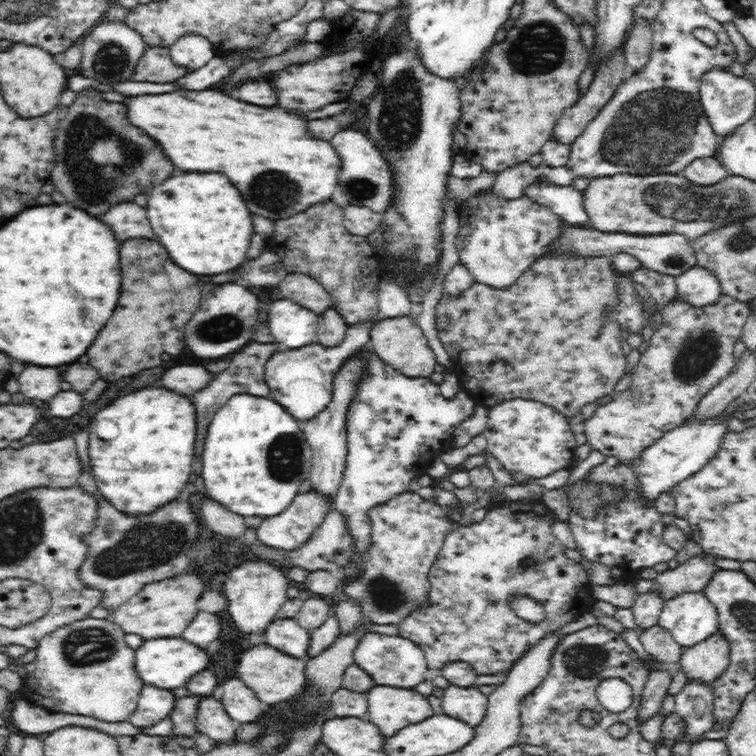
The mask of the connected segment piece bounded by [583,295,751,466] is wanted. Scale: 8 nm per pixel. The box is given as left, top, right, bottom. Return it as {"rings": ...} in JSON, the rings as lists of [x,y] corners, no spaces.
{"rings":[[[722,295],[716,304],[705,307],[695,307],[677,298],[661,308],[663,321],[655,329],[649,340],[648,348],[641,354],[633,369],[631,385],[620,391],[612,401],[598,406],[592,417],[584,423],[584,433],[592,449],[599,450],[604,456],[618,458],[619,462],[637,462],[642,451],[651,447],[662,435],[682,425],[693,416],[697,404],[721,380],[724,380],[733,370],[734,346],[741,338],[743,326],[746,324],[751,311],[746,301]]]}

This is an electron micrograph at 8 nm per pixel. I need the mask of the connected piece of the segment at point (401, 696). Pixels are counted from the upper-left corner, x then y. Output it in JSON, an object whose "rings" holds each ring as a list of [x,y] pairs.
{"rings":[[[376,685],[367,692],[366,718],[379,728],[385,738],[394,736],[399,730],[406,728],[406,725],[416,724],[434,715],[434,710],[426,697],[412,689]]]}

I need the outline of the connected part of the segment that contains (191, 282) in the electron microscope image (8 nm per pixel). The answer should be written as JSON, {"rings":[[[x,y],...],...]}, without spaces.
{"rings":[[[128,239],[120,246],[121,292],[116,308],[108,322],[101,328],[86,356],[88,364],[93,366],[104,380],[116,380],[122,376],[132,376],[142,370],[162,370],[166,358],[171,359],[180,354],[185,345],[184,328],[201,303],[201,282],[190,272],[182,272],[170,256],[166,256],[166,248],[154,240]]]}

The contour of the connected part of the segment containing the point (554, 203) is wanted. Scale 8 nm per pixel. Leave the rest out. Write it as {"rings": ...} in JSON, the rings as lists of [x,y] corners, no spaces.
{"rings":[[[530,183],[523,194],[532,197],[538,204],[544,204],[553,209],[568,225],[588,227],[587,214],[583,207],[583,191],[576,190],[572,185],[558,187],[552,183]]]}

